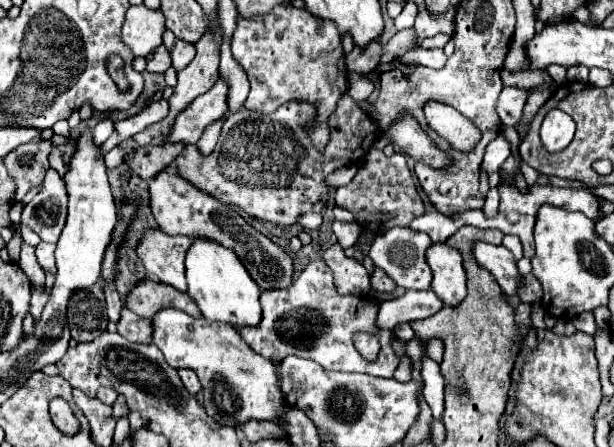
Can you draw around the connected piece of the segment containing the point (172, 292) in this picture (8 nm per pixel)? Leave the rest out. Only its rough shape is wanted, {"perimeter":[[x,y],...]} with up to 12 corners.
{"perimeter":[[150,279],[126,297],[126,307],[146,319],[174,307],[200,317],[188,293]]}

